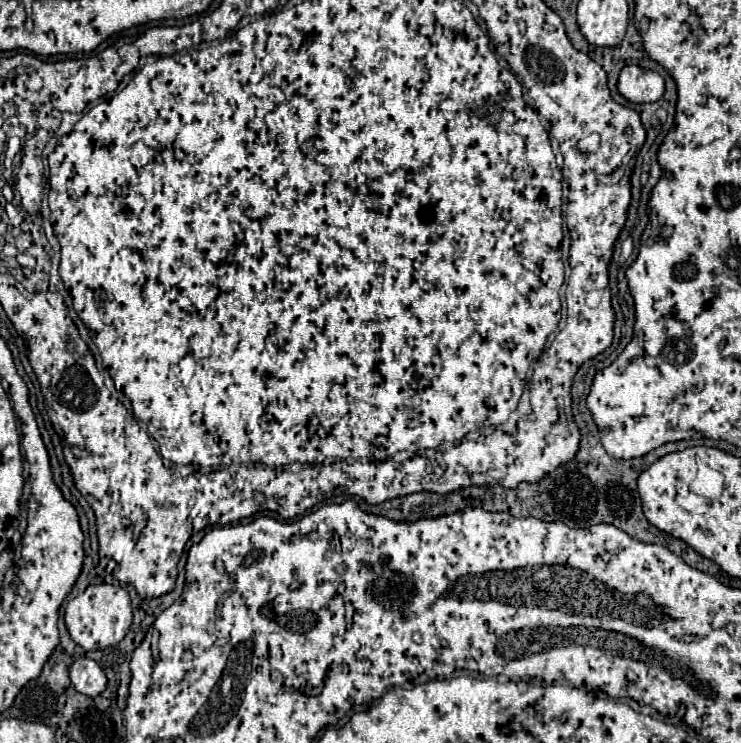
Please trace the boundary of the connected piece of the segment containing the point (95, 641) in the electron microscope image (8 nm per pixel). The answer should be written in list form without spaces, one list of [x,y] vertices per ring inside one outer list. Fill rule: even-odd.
[[[108,583],[90,585],[84,593],[68,601],[64,619],[70,631],[70,637],[86,651],[106,649],[110,645],[116,645],[124,639],[124,635],[132,625],[132,607],[130,607],[128,591],[120,585],[108,585]]]

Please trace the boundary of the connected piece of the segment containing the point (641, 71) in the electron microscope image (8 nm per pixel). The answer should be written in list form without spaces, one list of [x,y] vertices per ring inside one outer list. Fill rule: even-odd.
[[[626,65],[618,77],[618,93],[632,103],[654,103],[664,93],[664,79],[640,65]]]

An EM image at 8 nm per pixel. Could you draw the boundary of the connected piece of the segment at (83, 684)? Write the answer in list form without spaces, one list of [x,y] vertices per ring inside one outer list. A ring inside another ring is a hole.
[[[92,659],[74,661],[74,665],[70,667],[70,679],[72,679],[72,685],[76,687],[76,691],[80,691],[88,697],[98,697],[108,685],[106,673]]]

